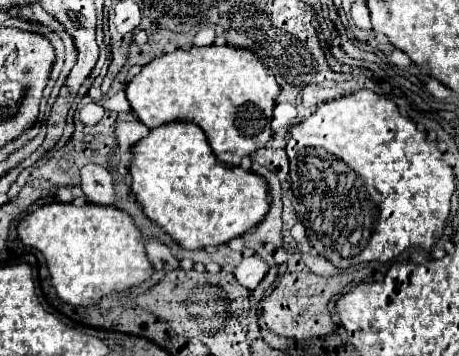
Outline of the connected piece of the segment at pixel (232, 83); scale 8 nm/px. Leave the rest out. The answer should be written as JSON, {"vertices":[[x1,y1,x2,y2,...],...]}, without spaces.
{"vertices":[[230,45,166,53,144,65,126,87,132,111,148,129,168,121,196,123,206,133,216,159,234,167,240,165,244,155,266,147,270,141,270,121,278,93,280,87,272,71,252,51]]}

